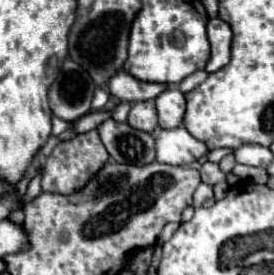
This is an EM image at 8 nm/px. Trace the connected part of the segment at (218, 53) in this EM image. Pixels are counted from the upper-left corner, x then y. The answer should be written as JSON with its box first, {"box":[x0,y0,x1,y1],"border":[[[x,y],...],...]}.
{"box":[204,18,232,74],"border":[[[210,18],[206,30],[208,30],[208,40],[210,40],[212,52],[210,52],[210,60],[208,60],[208,64],[206,64],[204,70],[208,74],[212,74],[212,72],[220,70],[222,66],[226,66],[226,62],[230,62],[232,30],[220,18]]]}

